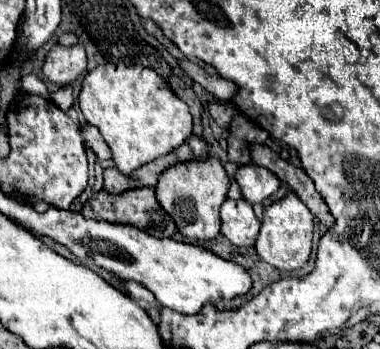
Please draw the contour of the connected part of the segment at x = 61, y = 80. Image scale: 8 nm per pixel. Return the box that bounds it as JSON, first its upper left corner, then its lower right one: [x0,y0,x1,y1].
[43,44,87,86]

